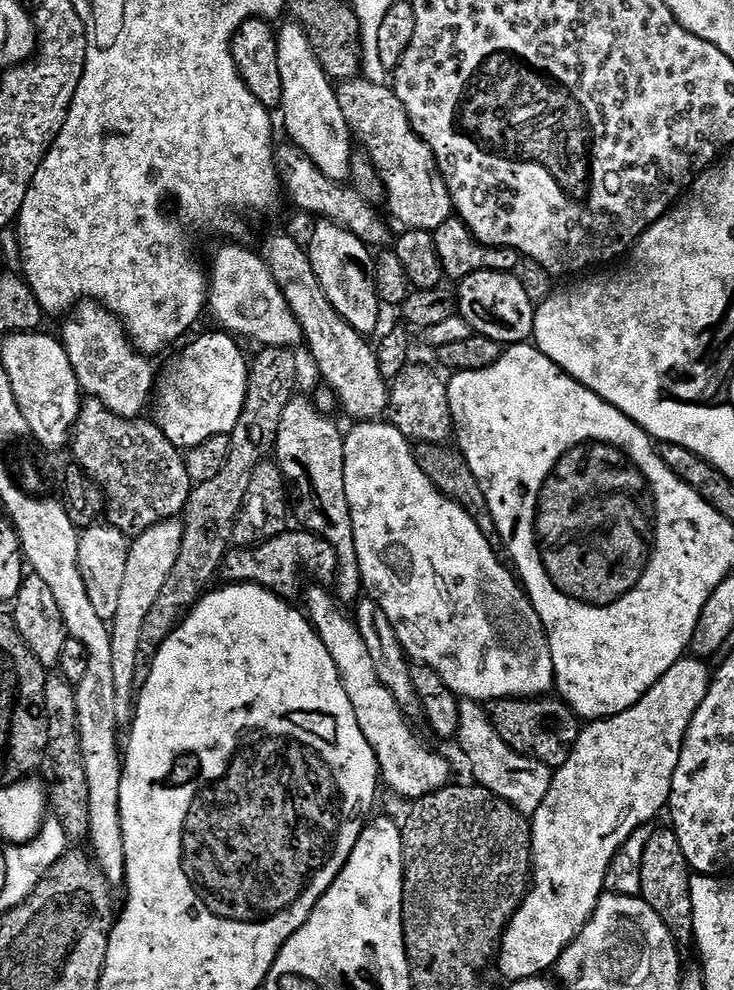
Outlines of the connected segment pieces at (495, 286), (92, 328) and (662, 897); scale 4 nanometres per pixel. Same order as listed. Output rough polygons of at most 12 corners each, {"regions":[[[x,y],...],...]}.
{"regions":[[[511,272],[459,281],[458,315],[501,346],[534,336],[537,305]],[[84,302],[62,343],[85,397],[145,415],[157,369],[122,321]],[[675,831],[642,854],[640,896],[677,948],[694,944],[692,876]]]}

